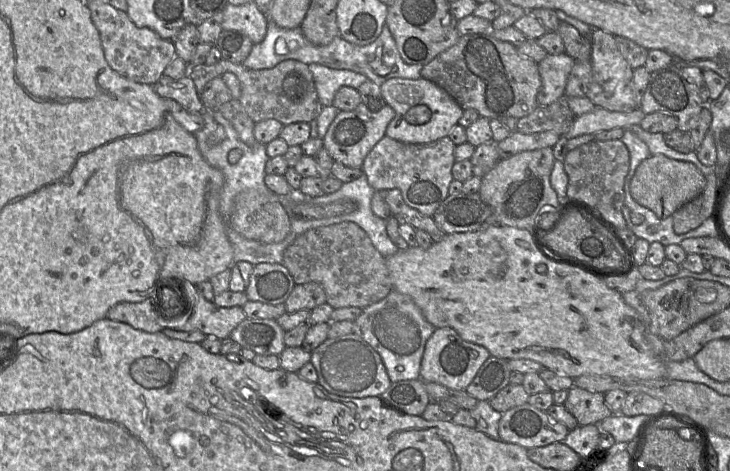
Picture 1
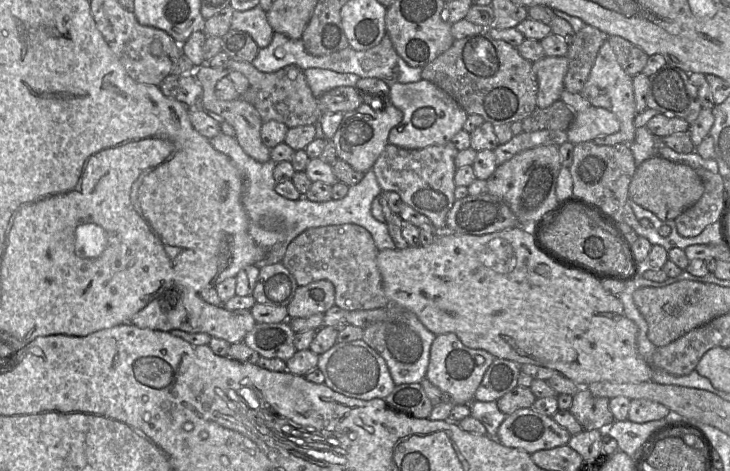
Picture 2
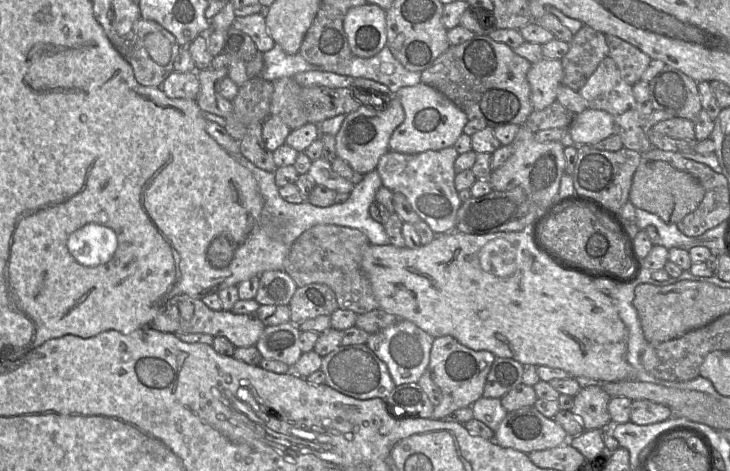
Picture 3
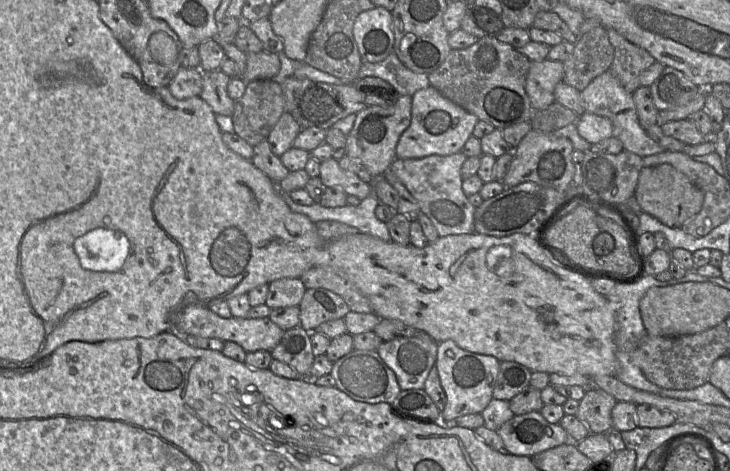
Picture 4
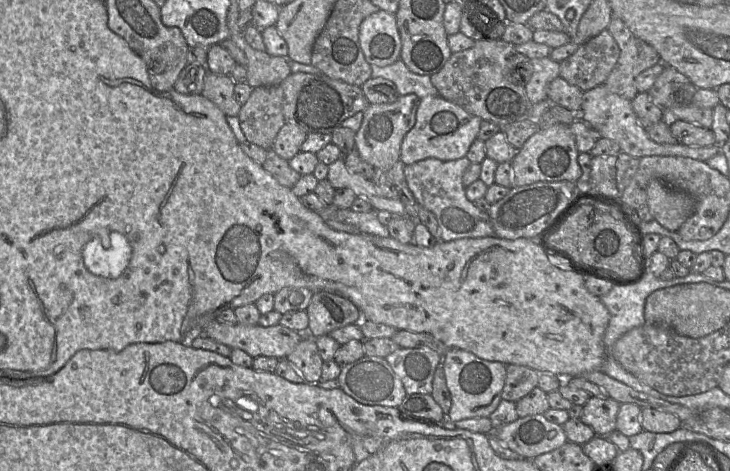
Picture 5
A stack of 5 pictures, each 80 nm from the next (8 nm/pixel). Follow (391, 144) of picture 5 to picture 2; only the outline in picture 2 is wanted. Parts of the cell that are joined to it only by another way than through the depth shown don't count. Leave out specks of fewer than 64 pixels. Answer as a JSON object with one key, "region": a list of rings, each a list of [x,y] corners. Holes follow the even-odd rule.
{"region":[[[390,101],[383,108],[374,109],[363,103],[354,111],[344,112],[337,131],[331,139],[335,145],[337,157],[347,162],[354,170],[366,173],[373,168],[376,160],[383,152],[388,142],[391,129],[401,123],[403,113]]]}

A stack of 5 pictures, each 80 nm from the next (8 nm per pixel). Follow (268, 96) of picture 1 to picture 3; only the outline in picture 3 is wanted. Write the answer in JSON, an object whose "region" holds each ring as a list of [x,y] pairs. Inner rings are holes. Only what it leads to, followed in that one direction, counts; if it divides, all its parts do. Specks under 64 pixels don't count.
{"region":[[[207,68],[196,71],[200,82],[200,90],[196,98],[203,113],[209,112],[223,118],[233,112],[232,101],[226,100],[219,93],[221,81],[228,76],[228,68]],[[292,77],[272,82],[274,91],[270,103],[270,116],[279,117],[291,130],[307,124],[307,117],[300,100],[302,87]],[[262,123],[249,124],[246,134],[240,141],[240,153],[257,167],[275,172],[278,168],[273,152],[265,146],[262,136]]]}

